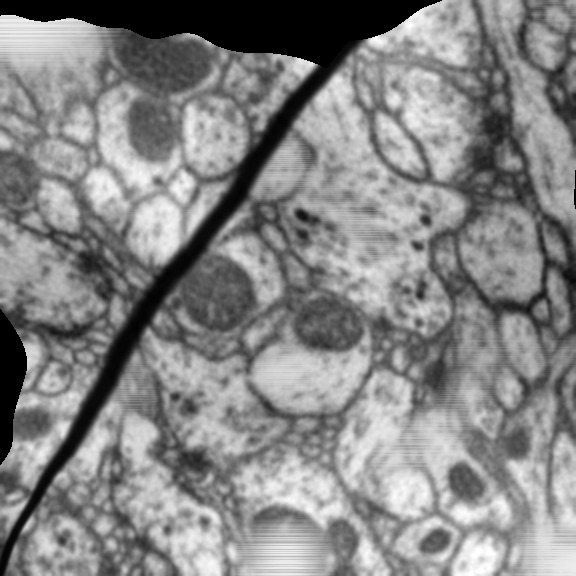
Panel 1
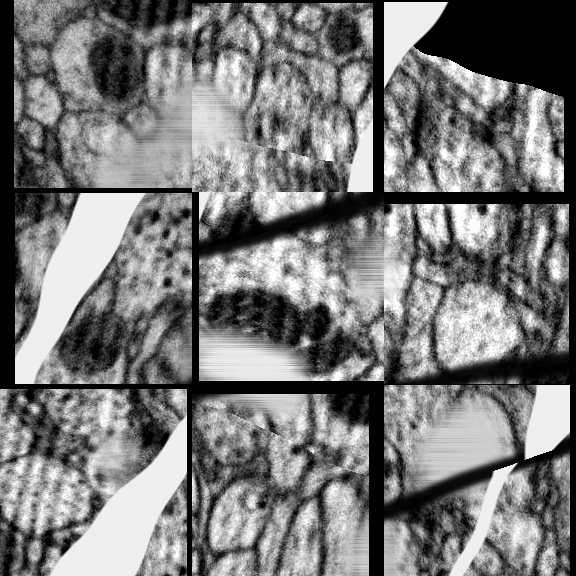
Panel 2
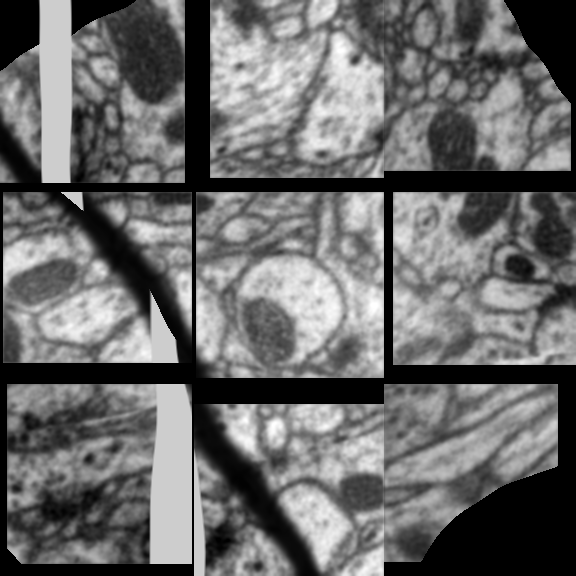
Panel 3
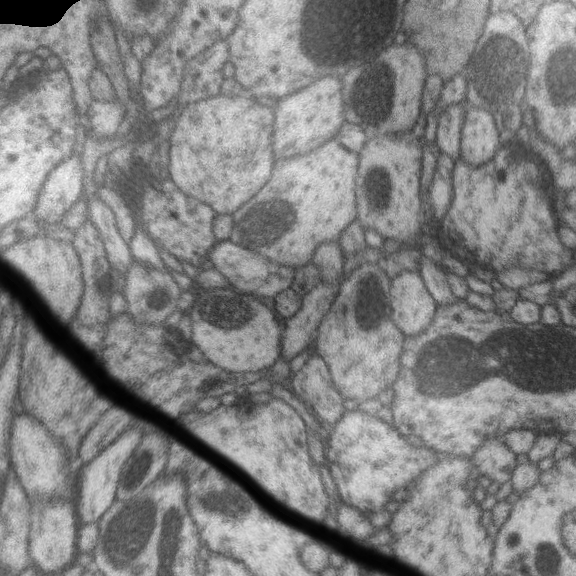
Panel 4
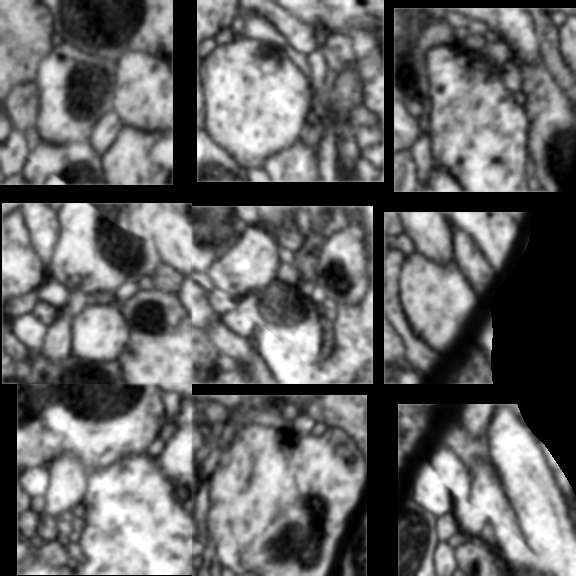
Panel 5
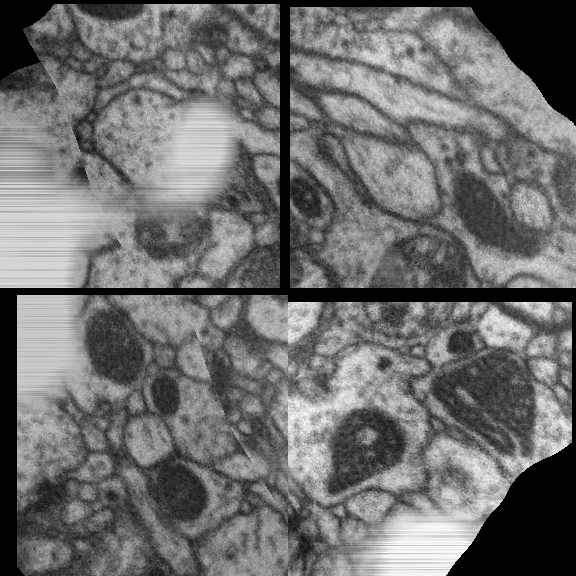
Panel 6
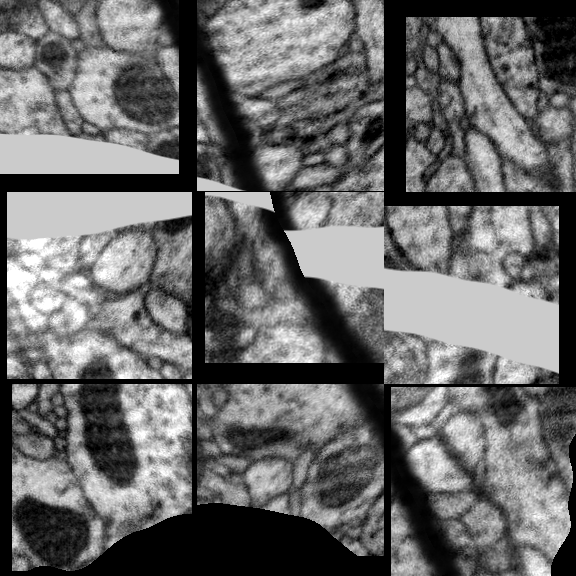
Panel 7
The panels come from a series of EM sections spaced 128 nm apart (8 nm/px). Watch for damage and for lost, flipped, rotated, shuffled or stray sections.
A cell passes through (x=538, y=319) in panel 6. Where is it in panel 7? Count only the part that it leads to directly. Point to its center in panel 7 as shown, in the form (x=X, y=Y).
(x=462, y=432)

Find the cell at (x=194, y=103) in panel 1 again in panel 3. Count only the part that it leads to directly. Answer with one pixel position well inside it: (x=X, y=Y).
(x=93, y=314)

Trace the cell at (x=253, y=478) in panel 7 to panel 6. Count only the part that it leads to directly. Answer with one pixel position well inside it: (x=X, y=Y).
(x=371, y=506)

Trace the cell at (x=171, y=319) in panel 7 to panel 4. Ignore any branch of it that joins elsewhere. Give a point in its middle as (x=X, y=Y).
(x=367, y=461)

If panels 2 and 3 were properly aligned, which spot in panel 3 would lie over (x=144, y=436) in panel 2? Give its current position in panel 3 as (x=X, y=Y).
(x=74, y=504)

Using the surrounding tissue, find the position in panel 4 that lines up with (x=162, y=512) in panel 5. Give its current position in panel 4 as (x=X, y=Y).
(x=408, y=501)

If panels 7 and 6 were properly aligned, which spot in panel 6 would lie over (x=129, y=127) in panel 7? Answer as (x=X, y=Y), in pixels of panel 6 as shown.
(x=130, y=397)

